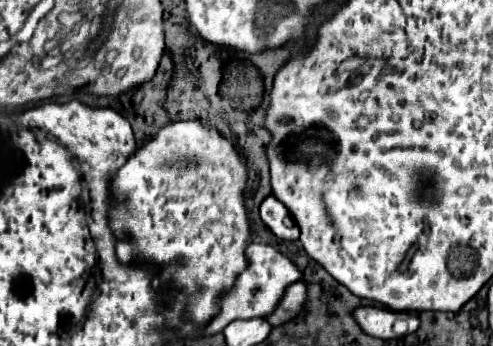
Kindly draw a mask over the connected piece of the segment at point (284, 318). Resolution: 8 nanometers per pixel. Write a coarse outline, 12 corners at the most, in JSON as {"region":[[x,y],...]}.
{"region":[[298,280],[284,292],[280,306],[268,314],[272,326],[288,322],[306,300],[306,284]]}

